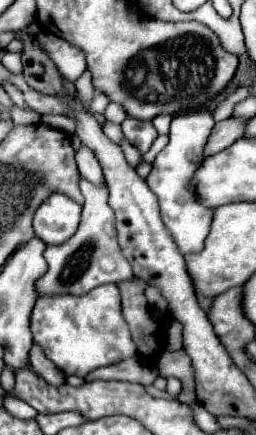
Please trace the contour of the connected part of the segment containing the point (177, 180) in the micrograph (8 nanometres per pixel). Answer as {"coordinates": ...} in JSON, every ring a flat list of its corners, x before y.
{"coordinates":[[209,110,175,114,171,120,169,144,163,148,163,152,157,154,157,158,153,162,153,170,145,178,149,188,157,194,159,206,161,206,161,218,183,254,199,252,203,248,203,240,209,234,209,226,211,226,211,218,213,218,213,210,197,204,193,194,189,194,189,190,187,190,187,184,189,184,193,172,197,170,197,164,203,162,201,150,203,150,213,126,215,126,215,118]]}

